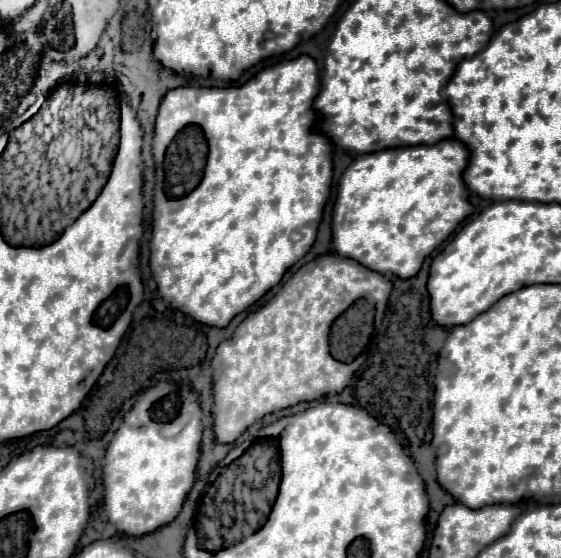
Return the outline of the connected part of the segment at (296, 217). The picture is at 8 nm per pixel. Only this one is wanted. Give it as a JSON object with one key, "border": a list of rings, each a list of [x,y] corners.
{"border":[[[299,56],[261,70],[239,88],[175,88],[165,94],[153,136],[159,186],[155,184],[153,194],[149,268],[159,292],[159,298],[153,300],[157,302],[157,310],[177,310],[205,326],[225,328],[239,312],[253,306],[269,288],[279,284],[283,274],[307,254],[315,242],[333,178],[331,144],[325,136],[311,132],[315,120],[311,106],[317,92],[319,78],[315,60]]]}

